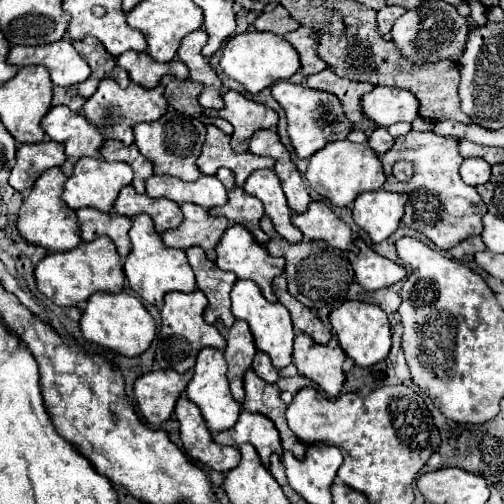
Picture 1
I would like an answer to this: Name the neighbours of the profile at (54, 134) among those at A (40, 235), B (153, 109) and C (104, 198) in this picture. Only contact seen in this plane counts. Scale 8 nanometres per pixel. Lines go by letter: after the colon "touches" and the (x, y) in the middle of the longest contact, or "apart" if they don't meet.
A: touches (63, 172)
B: touches (92, 123)
C: touches (79, 159)

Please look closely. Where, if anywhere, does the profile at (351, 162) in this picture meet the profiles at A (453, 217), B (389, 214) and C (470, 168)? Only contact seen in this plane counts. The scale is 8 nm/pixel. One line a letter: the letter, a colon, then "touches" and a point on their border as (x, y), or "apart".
A: touches (383, 172)
B: touches (365, 191)
C: apart

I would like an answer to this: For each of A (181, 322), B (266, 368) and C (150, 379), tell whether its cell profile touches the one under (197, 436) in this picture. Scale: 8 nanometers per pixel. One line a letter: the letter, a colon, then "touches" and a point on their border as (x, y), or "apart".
A: apart
B: apart
C: touches (175, 403)

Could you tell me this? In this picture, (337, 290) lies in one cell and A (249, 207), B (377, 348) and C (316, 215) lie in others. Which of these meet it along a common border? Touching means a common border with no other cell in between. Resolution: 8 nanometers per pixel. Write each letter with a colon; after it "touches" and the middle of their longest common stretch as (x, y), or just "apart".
A: touches (263, 230)
B: touches (340, 305)
C: touches (327, 243)

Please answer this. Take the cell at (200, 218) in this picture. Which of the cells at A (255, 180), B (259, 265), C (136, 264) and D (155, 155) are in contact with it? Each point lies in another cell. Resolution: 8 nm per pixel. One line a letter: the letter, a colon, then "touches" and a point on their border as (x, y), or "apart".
A: apart
B: touches (218, 241)
C: touches (169, 246)
D: apart

